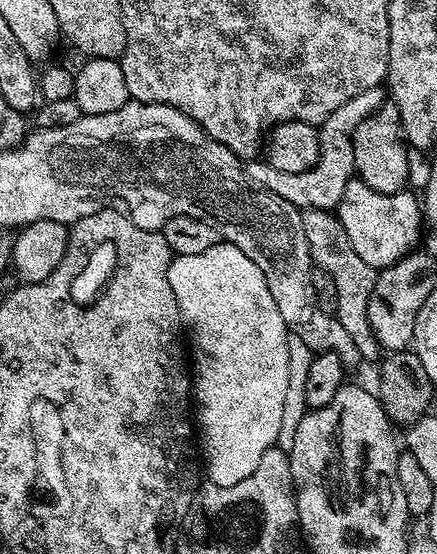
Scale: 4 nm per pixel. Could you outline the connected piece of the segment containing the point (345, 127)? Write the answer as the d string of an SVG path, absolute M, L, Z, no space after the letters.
M381 87L372 90L363 90L356 94L356 98L348 98L344 106L337 110L332 110L328 118L322 121L318 128L318 141L320 142L320 154L316 166L304 170L300 174L284 174L276 171L270 164L255 158L249 161L248 175L255 184L264 187L269 192L280 194L288 202L292 202L298 209L325 208L327 210L337 209L340 198L344 196L344 186L355 179L354 151L352 142L354 141L354 131L368 114L372 114L384 102L384 92Z

